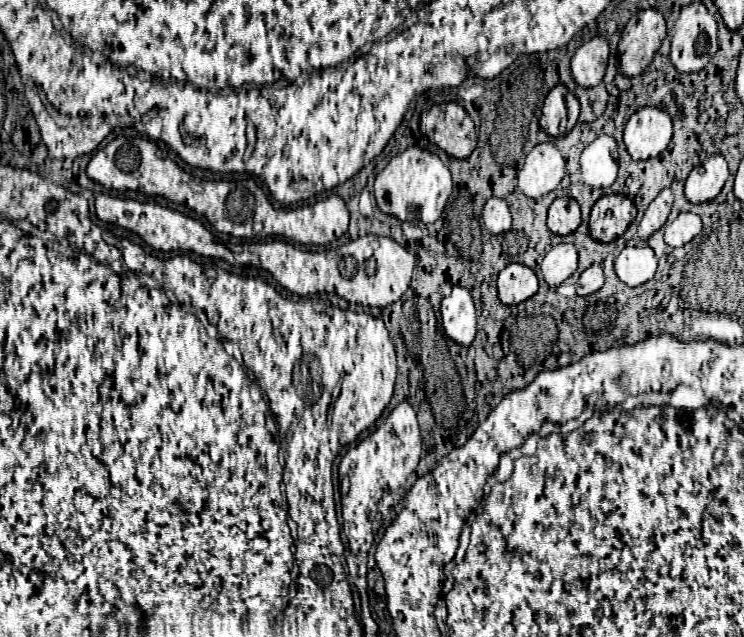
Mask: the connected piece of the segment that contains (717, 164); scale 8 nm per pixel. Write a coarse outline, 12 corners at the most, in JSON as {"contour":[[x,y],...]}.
{"contour":[[713,155],[685,181],[691,203],[711,201],[721,193],[727,161]]}

